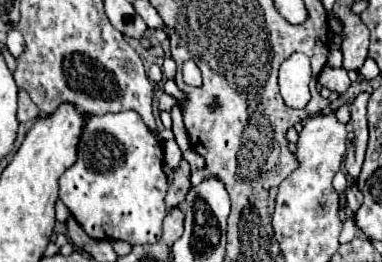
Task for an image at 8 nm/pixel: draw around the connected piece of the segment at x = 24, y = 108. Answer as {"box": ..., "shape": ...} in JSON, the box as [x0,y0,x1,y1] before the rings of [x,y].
{"box":[18,92,40,122],"shape":[[[18,92],[18,122],[28,122],[40,116],[38,106],[30,100],[26,92]]]}

